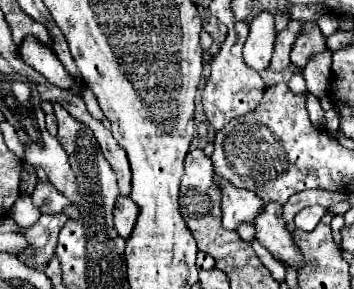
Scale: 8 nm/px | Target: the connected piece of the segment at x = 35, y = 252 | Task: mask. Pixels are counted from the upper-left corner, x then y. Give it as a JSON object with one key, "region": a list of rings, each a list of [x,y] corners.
{"region":[[[62,213],[42,215],[32,227],[22,229],[22,233],[26,235],[26,239],[30,243],[30,249],[24,251],[24,255],[20,255],[18,259],[34,269],[44,269],[56,249],[58,233],[66,221],[68,221],[68,217]]]}

